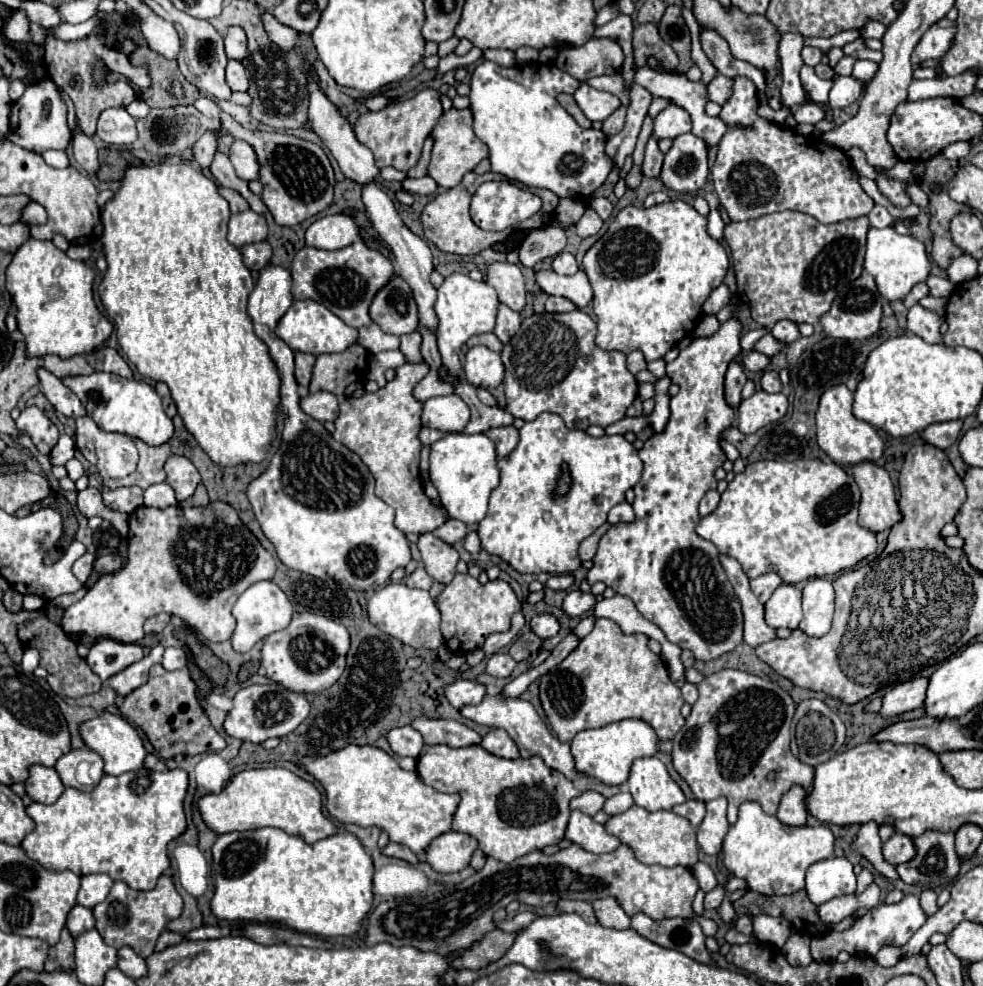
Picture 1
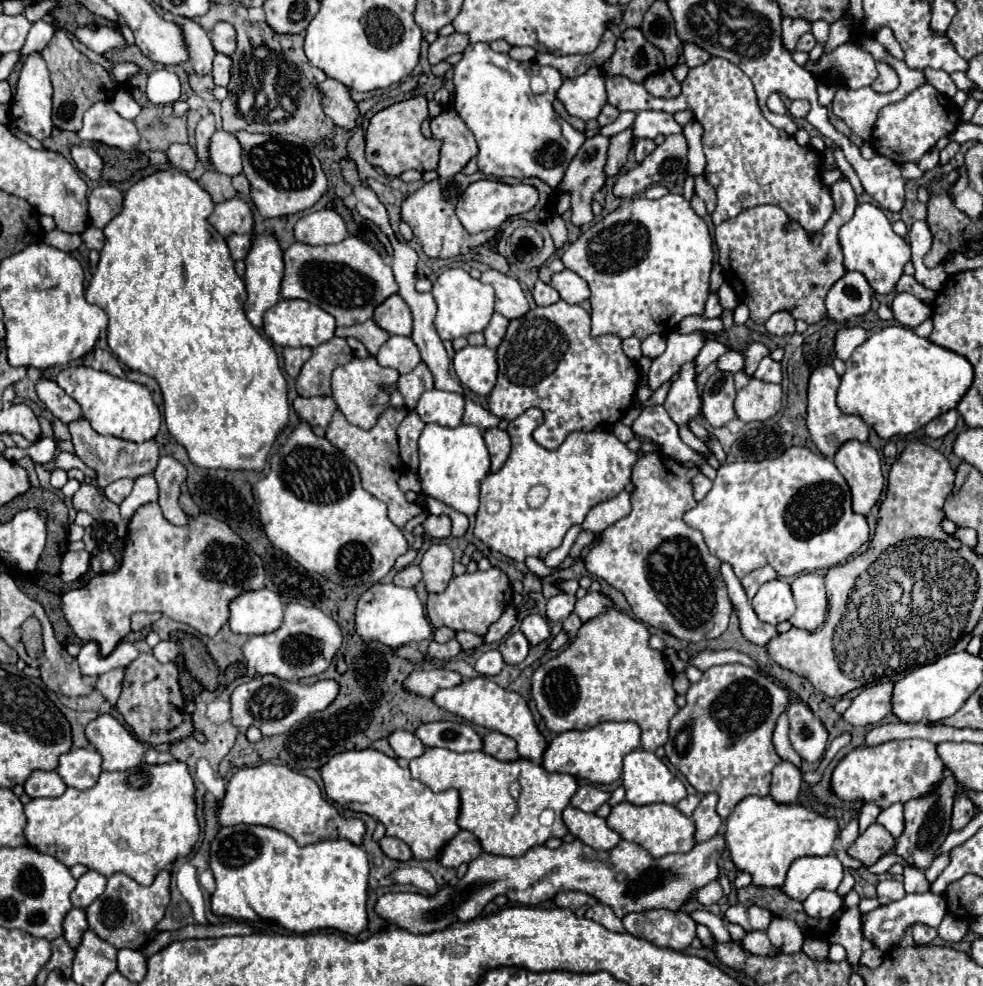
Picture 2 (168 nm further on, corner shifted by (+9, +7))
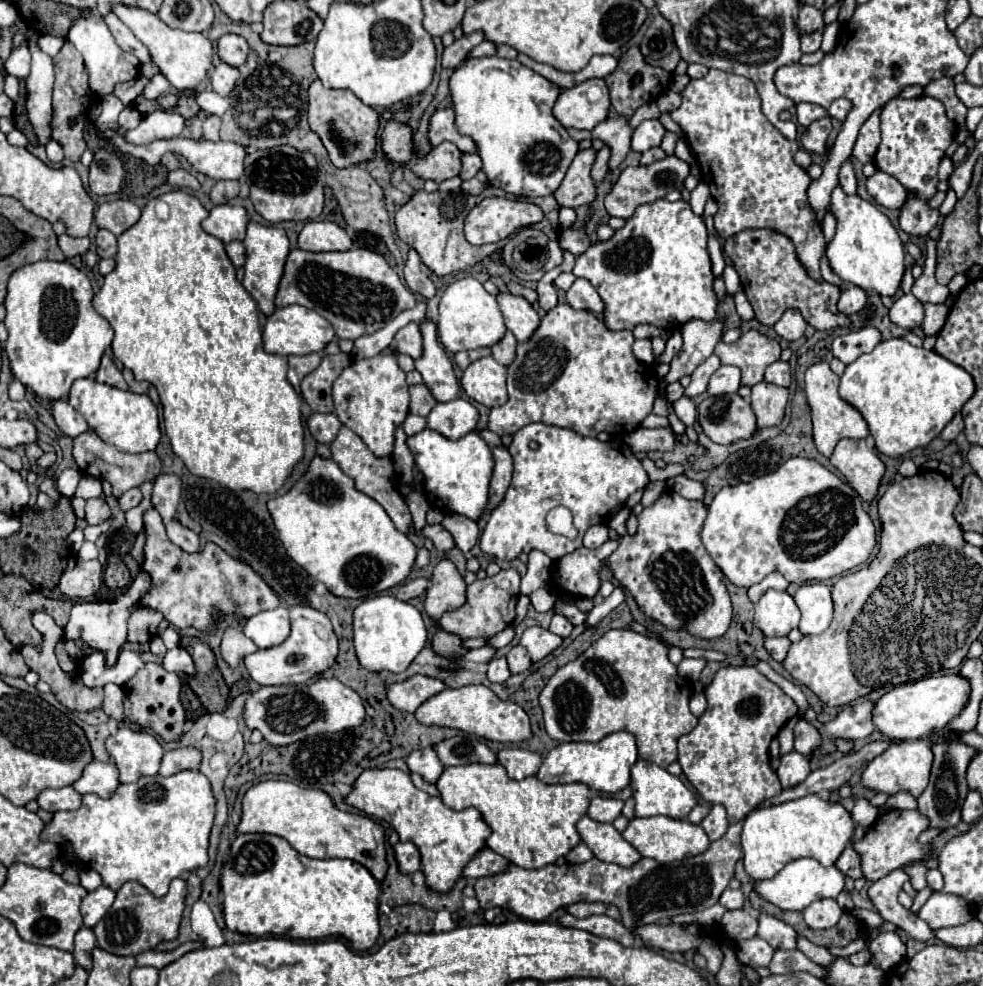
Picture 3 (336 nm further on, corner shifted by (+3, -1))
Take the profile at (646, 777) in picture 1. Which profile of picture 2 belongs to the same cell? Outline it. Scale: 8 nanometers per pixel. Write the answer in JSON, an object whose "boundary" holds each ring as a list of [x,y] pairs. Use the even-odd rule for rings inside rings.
{"boundary":[[[634,749],[624,757],[622,773],[626,801],[632,805],[668,803],[676,805],[686,797],[684,783],[650,751]]]}

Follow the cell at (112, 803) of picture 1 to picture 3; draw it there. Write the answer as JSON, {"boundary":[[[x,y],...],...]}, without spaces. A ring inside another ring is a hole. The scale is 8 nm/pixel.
{"boundary":[[[180,771],[170,777],[142,777],[136,783],[120,783],[114,795],[108,799],[86,795],[78,809],[56,811],[44,825],[40,839],[58,845],[62,849],[62,859],[78,859],[84,867],[98,871],[104,885],[114,891],[120,889],[126,881],[138,881],[152,895],[164,897],[172,879],[208,863],[208,837],[214,821],[214,805],[216,801],[210,789],[210,781],[200,771]]]}

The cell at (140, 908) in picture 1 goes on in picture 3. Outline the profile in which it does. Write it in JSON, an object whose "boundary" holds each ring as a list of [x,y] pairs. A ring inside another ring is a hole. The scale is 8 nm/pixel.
{"boundary":[[[174,879],[170,883],[168,893],[162,899],[148,893],[140,883],[134,883],[134,881],[124,883],[116,893],[116,899],[110,911],[94,927],[98,947],[114,955],[136,957],[144,951],[154,949],[160,941],[176,939],[178,925],[180,925],[182,911],[184,911],[184,895],[186,895],[186,883],[182,879]]]}

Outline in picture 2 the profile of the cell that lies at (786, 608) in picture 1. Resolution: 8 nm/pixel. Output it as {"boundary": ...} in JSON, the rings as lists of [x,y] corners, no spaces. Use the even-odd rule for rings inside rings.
{"boundary":[[[774,579],[764,583],[752,599],[752,609],[758,619],[770,625],[778,625],[794,615],[794,599],[790,585],[782,579]]]}

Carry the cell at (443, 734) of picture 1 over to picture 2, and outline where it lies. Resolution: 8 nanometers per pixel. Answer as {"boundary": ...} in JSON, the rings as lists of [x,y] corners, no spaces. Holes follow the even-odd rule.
{"boundary":[[[436,721],[418,727],[416,735],[426,747],[444,747],[450,751],[482,751],[480,735],[464,723],[450,723],[450,721]]]}

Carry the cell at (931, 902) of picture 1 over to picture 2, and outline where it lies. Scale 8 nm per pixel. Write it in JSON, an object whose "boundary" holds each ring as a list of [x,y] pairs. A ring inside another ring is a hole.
{"boundary":[[[904,867],[904,887],[906,887],[906,893],[930,891],[930,885],[924,877],[924,871],[920,871],[918,867]]]}

